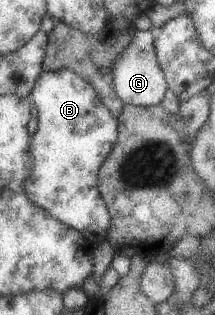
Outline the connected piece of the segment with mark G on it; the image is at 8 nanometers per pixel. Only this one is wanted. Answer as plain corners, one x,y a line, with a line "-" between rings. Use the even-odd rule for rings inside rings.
136,30
133,36
130,37
131,40
129,40
127,46
112,62
112,87
124,105
147,108
161,102
163,93
168,89
168,86
156,59
151,31

